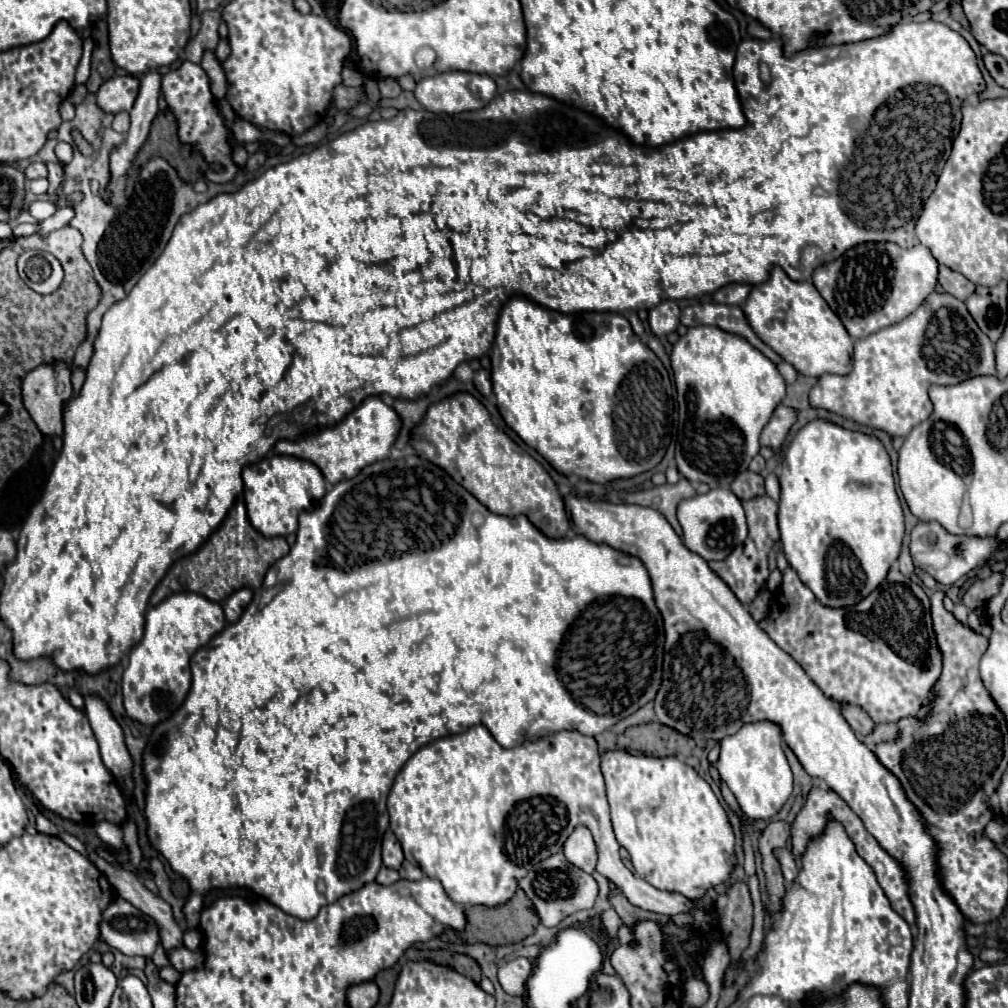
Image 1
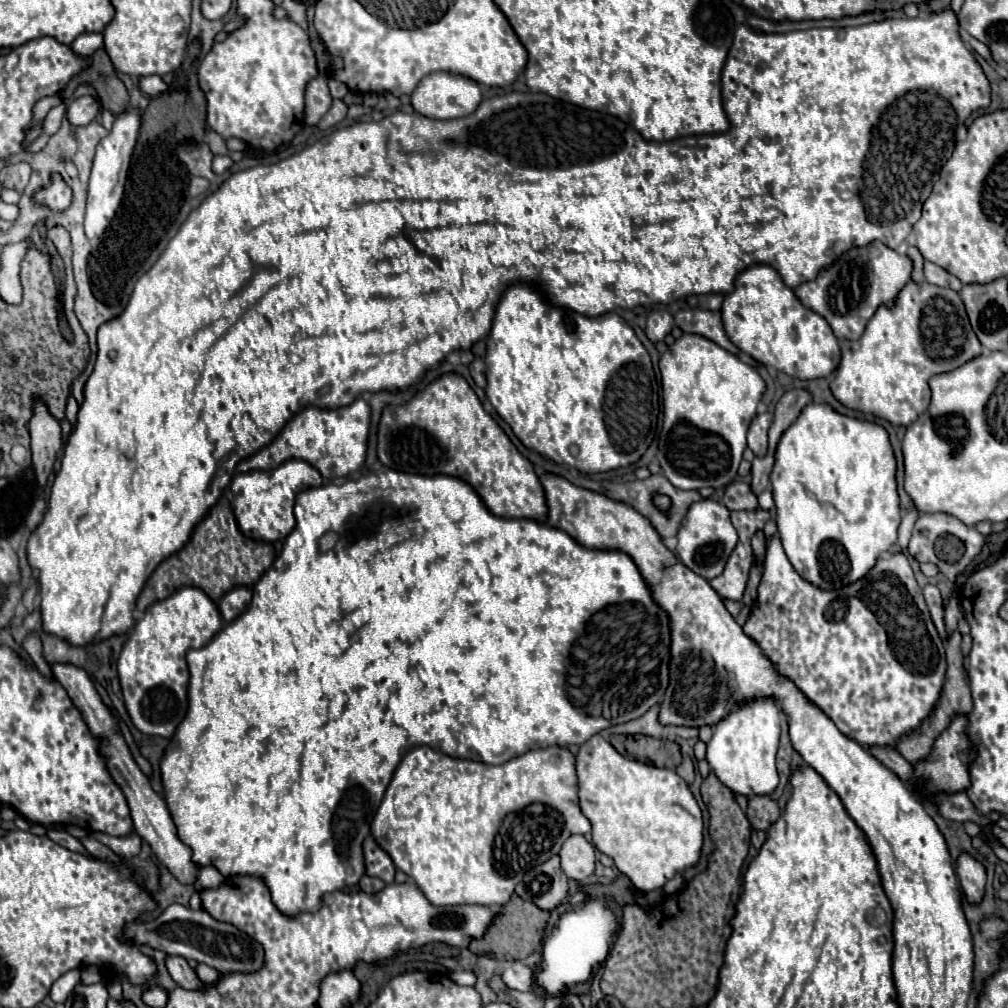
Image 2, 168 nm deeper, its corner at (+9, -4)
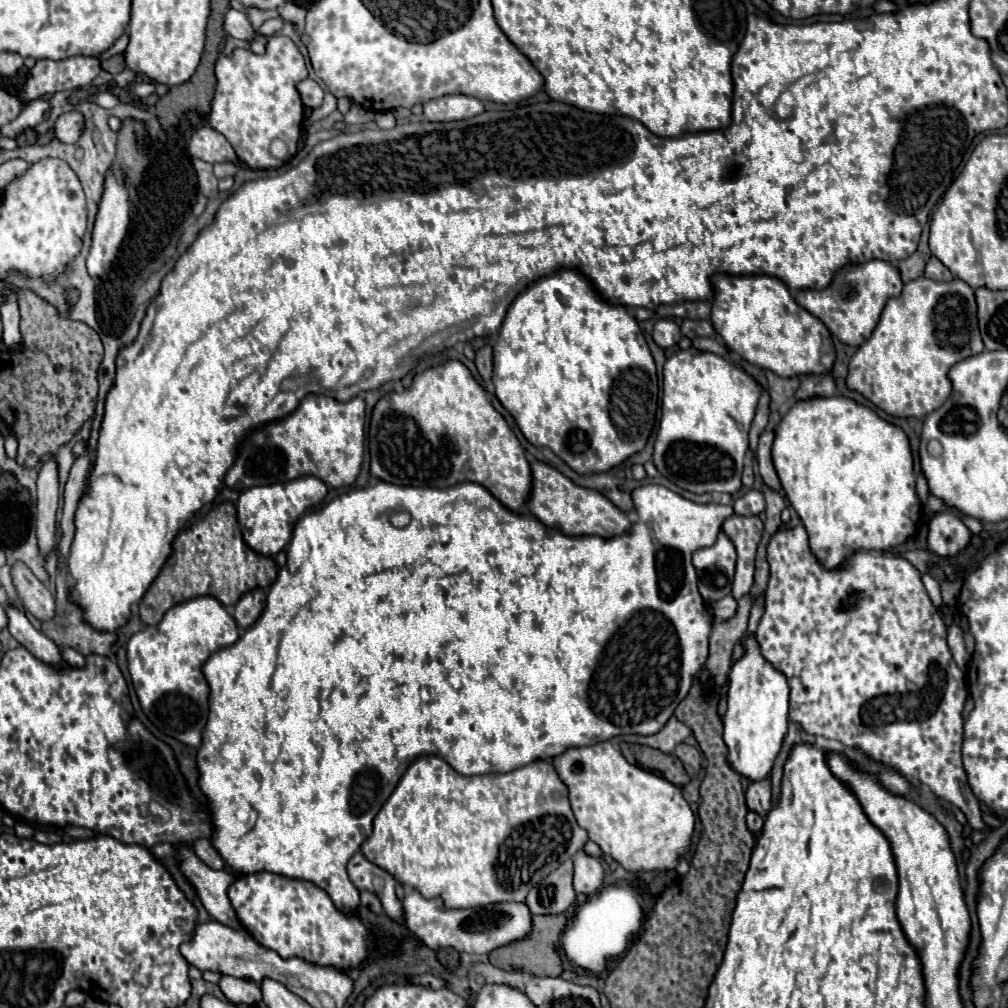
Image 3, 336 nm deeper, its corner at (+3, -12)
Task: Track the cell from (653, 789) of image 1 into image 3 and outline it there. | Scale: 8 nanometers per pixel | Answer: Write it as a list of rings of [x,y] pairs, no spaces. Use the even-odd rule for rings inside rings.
[[[611,742],[569,748],[553,758],[553,766],[567,786],[577,824],[625,870],[673,870],[677,858],[687,854],[695,816],[679,786],[629,764]]]

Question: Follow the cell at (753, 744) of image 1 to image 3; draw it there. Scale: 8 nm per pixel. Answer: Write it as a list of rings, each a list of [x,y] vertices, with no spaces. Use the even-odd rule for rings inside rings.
[[[745,634],[743,656],[733,662],[729,672],[729,694],[725,712],[725,744],[729,746],[729,764],[747,780],[763,780],[771,774],[775,756],[781,750],[783,736],[787,734],[787,706],[789,706],[789,686],[783,672],[775,670],[771,662],[759,652],[759,642],[755,634]]]

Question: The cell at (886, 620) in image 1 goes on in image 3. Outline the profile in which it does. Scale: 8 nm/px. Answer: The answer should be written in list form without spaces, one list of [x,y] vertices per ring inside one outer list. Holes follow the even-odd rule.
[[[803,524],[793,526],[793,528],[785,528],[785,530],[777,530],[769,544],[767,544],[767,560],[771,566],[771,578],[769,578],[769,586],[765,590],[765,612],[763,618],[759,622],[757,628],[757,640],[761,646],[763,656],[787,676],[789,688],[791,688],[791,696],[789,696],[789,718],[797,724],[801,724],[801,728],[807,734],[813,736],[823,736],[829,740],[837,740],[841,742],[845,748],[853,748],[859,750],[883,764],[887,764],[889,768],[895,768],[899,772],[903,772],[909,780],[917,780],[921,784],[927,784],[937,796],[949,800],[953,806],[959,806],[963,810],[963,814],[967,816],[967,822],[975,828],[981,830],[985,824],[981,820],[981,810],[979,810],[979,802],[975,800],[971,786],[967,782],[967,774],[963,772],[963,760],[961,760],[961,744],[963,744],[963,704],[967,698],[967,684],[965,684],[965,674],[963,670],[959,670],[959,666],[955,664],[949,646],[947,646],[947,628],[939,616],[939,612],[935,610],[935,606],[931,604],[925,586],[921,582],[921,574],[915,566],[911,566],[905,558],[897,558],[897,556],[883,556],[877,552],[867,552],[867,550],[859,550],[851,556],[845,558],[845,562],[839,568],[825,568],[817,556],[811,552],[809,548],[809,536],[807,530],[803,528]]]

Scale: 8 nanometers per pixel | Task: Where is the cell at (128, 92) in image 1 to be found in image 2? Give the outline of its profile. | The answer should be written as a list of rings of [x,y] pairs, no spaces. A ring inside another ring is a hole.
[[[81,96],[77,100],[73,100],[73,104],[67,110],[67,118],[73,126],[85,126],[89,122],[93,122],[97,118],[97,114],[101,112],[101,100],[93,98],[93,96]]]

